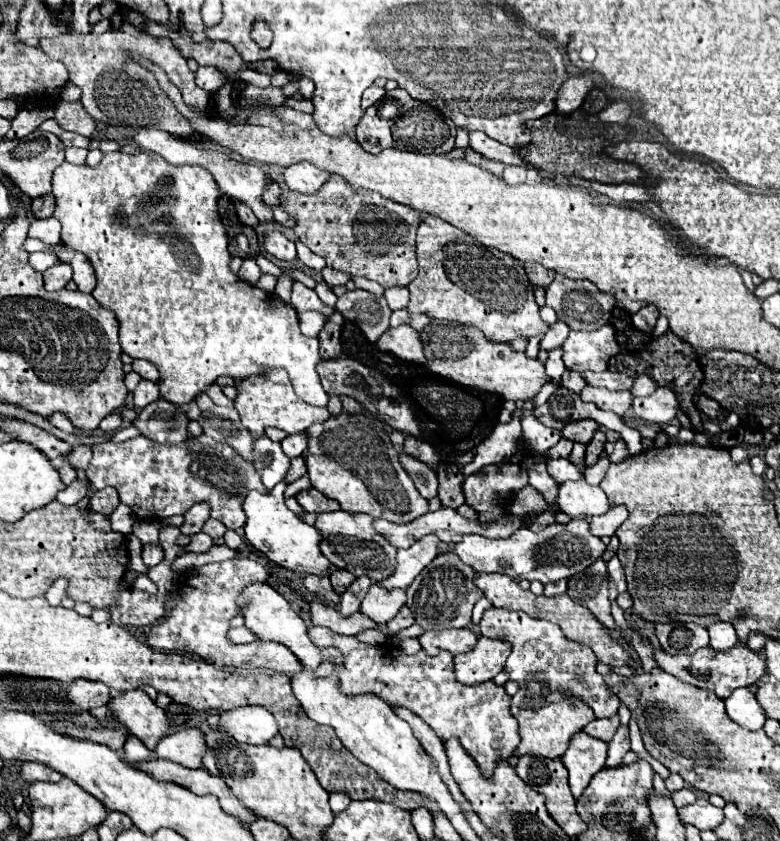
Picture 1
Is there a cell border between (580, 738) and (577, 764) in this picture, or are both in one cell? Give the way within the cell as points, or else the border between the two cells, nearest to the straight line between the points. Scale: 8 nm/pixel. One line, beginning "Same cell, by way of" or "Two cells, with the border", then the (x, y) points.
Same cell, by way of (572, 751)

